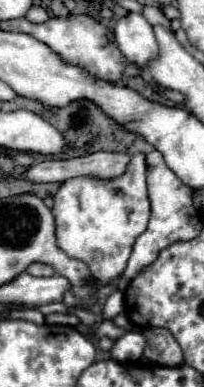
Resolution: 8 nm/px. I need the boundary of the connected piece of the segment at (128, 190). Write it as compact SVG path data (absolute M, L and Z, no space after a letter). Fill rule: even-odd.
M138 153L130 159L124 175L114 179L94 179L94 177L74 177L60 185L58 193L52 197L52 215L56 219L56 243L72 259L84 261L94 279L108 285L122 275L132 245L148 227L150 201L146 191L146 161ZM130 199L144 199L142 207L130 207Z

